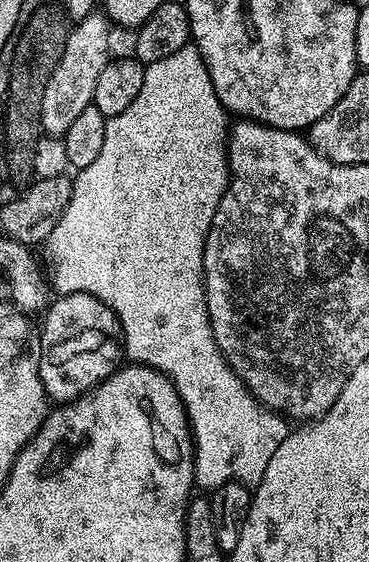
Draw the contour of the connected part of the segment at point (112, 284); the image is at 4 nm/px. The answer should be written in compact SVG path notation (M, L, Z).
M187 45L176 49L176 53L168 53L168 57L160 57L160 61L147 63L144 67L144 85L140 85L140 93L136 93L136 101L124 109L124 113L109 116L104 129L104 145L100 145L100 157L92 161L92 165L81 168L78 176L73 176L71 195L69 201L49 228L49 235L44 240L46 255L50 258L49 278L52 287L58 295L71 295L72 293L88 293L104 305L114 310L121 327L120 339L124 344L124 351L130 354L135 364L143 367L153 367L154 370L165 375L174 384L176 393L180 397L182 407L186 411L186 422L190 424L192 436L192 458L194 461L194 481L199 488L213 489L235 479L238 483L257 485L264 477L264 469L268 469L268 461L272 461L272 453L280 449L280 441L290 434L292 427L279 412L260 409L247 399L247 390L239 386L238 377L222 356L222 350L216 345L214 334L210 328L210 318L206 308L206 288L202 285L202 254L204 241L210 228L212 217L216 215L220 201L230 184L230 164L226 154L228 142L228 112L222 102L216 97L216 89L212 85L212 77L208 77L208 69L204 65L202 55L197 47Z

